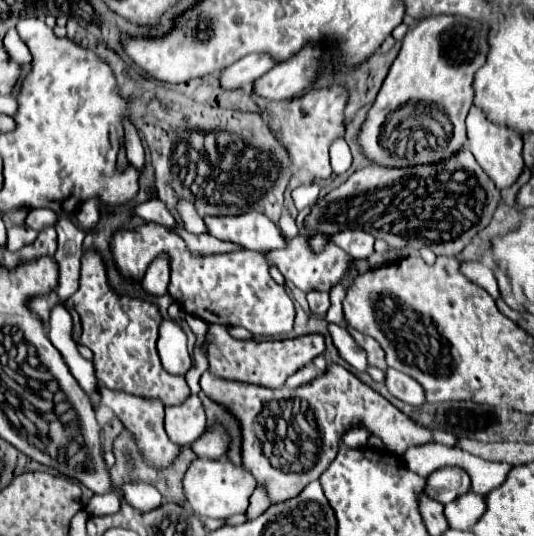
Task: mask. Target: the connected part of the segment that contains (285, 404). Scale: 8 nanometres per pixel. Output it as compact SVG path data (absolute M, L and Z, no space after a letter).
M329 364L327 370L317 376L315 380L299 386L299 388L263 388L263 386L251 386L251 384L243 384L243 382L231 382L231 380L221 380L215 378L209 370L203 372L201 380L201 390L217 404L225 406L239 422L241 426L241 460L243 466L255 476L257 484L265 490L265 494L269 496L271 504L275 502L285 502L291 500L295 496L299 496L303 492L303 488L313 482L319 480L319 476L323 474L323 470L327 470L329 462L335 460L335 454L339 450L339 442L343 438L343 434L351 428L365 426L371 434L379 436L387 450L407 450L411 446L423 446L429 442L439 442L445 446L457 446L459 440L453 434L447 432L433 432L429 428L423 428L419 424L415 424L409 416L405 416L403 412L399 412L389 400L385 400L381 394L377 394L375 390L371 390L371 386L363 384L355 374L351 374L349 370L345 370L339 364Z

